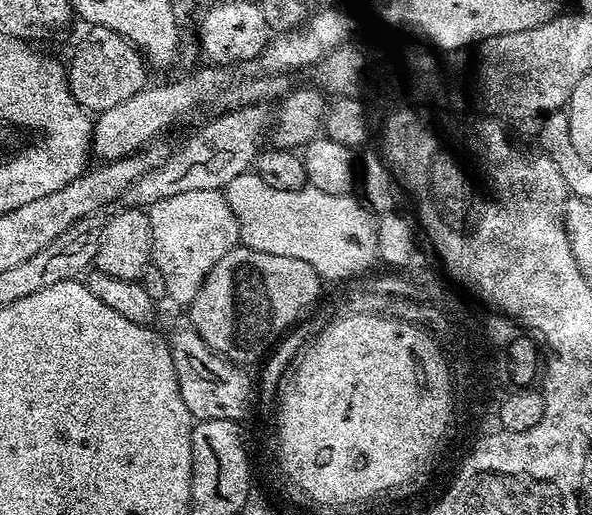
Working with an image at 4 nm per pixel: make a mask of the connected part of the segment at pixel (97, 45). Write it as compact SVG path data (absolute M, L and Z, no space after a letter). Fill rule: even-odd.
M92 26L87 32L67 61L66 78L76 102L87 112L98 114L144 90L149 80L148 69L137 47L130 45L118 33L102 26Z

